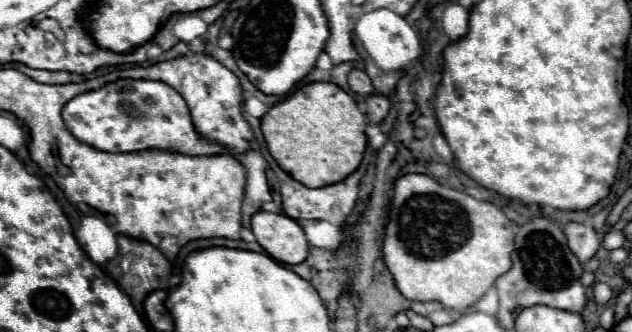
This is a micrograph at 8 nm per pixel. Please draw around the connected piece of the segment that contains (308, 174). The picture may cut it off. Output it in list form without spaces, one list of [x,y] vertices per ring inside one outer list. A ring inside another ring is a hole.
[[[313,81],[303,85],[301,89],[273,105],[261,117],[261,131],[267,141],[269,153],[273,155],[277,165],[283,167],[283,171],[287,171],[293,179],[299,179],[299,183],[307,187],[325,187],[327,183],[339,183],[339,179],[345,179],[347,175],[351,175],[351,171],[357,169],[367,145],[365,125],[365,115],[359,111],[355,99],[339,85],[329,81]]]

